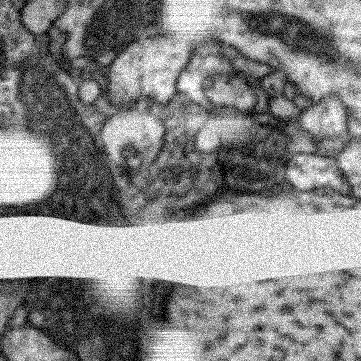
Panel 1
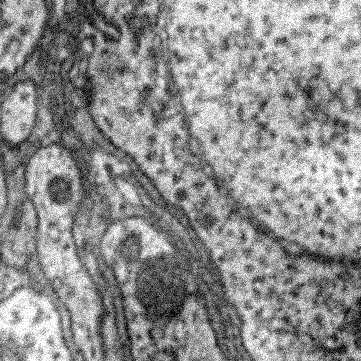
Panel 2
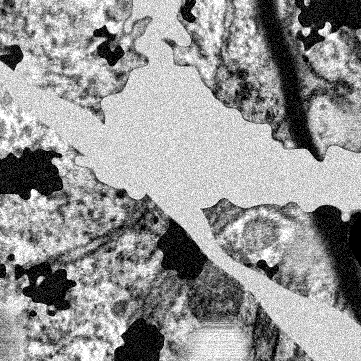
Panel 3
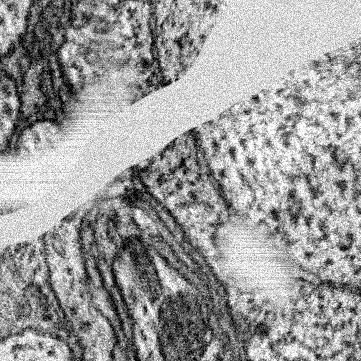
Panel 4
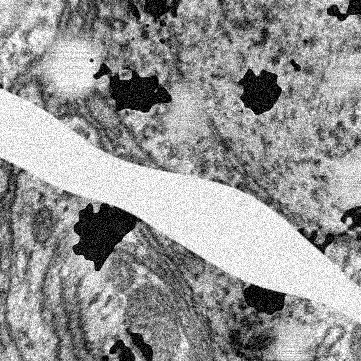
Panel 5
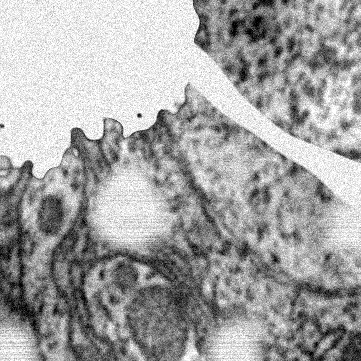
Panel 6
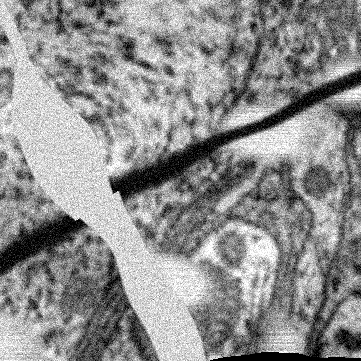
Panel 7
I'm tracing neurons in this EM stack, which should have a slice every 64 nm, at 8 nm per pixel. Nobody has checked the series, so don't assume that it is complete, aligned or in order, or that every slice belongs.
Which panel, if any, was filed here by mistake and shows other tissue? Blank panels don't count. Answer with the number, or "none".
1

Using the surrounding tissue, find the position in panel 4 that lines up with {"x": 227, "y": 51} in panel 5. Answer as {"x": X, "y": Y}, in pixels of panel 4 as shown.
{"x": 196, "y": 45}

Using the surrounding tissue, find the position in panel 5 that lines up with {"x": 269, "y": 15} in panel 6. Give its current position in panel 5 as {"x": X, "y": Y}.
{"x": 272, "y": 10}

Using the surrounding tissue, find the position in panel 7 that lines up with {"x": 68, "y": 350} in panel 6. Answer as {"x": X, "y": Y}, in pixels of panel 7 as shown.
{"x": 292, "y": 308}

